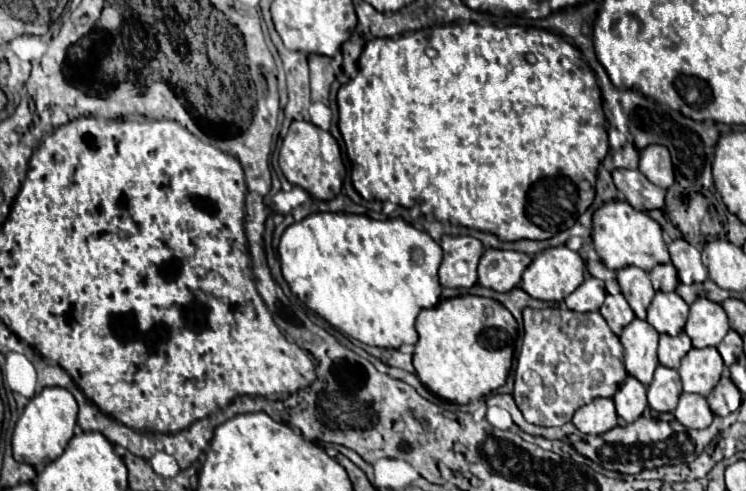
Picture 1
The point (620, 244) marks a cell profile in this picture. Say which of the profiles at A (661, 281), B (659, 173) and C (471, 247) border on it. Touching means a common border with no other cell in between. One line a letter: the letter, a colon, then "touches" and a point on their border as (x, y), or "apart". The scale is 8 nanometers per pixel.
A: touches (659, 264)
B: apart
C: apart

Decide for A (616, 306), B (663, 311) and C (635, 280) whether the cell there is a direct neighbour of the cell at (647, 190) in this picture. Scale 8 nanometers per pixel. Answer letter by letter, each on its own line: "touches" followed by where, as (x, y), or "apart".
A: apart
B: apart
C: apart

